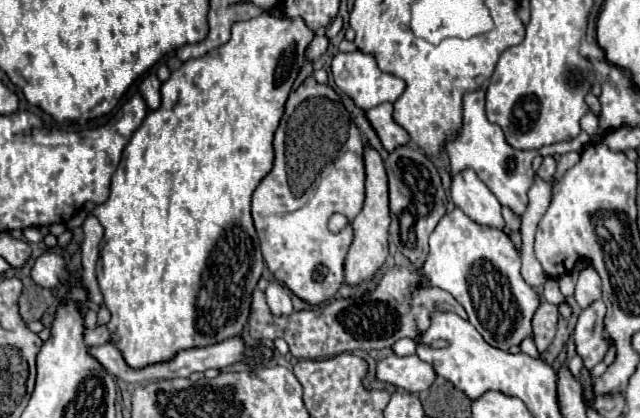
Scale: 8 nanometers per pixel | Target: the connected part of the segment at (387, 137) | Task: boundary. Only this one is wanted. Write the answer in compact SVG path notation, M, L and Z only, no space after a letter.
M388 102L380 104L376 108L370 108L366 112L366 116L368 116L370 124L374 126L374 130L378 132L386 152L394 152L396 148L408 146L408 142L410 142L410 134L394 120L392 114L394 114L394 108Z

